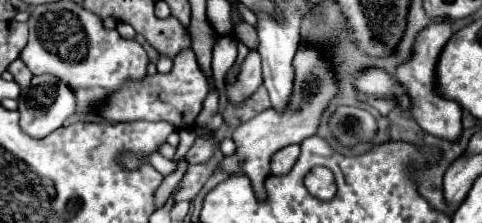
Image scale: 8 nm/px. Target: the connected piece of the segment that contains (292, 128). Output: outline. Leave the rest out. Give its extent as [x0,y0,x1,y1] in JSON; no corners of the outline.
[220,51,336,201]

